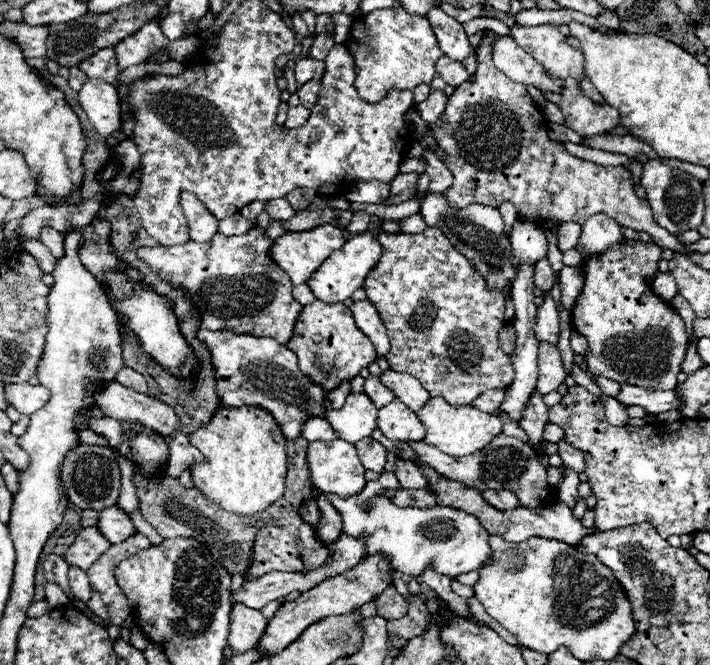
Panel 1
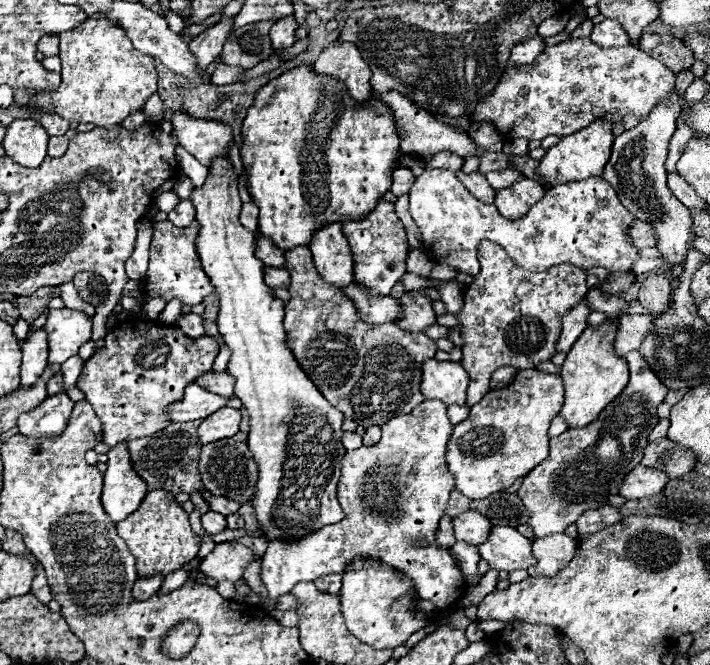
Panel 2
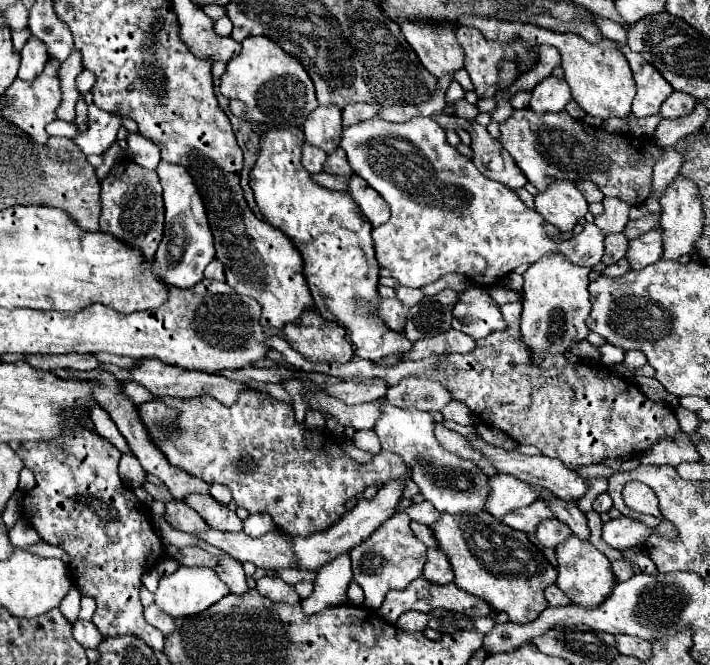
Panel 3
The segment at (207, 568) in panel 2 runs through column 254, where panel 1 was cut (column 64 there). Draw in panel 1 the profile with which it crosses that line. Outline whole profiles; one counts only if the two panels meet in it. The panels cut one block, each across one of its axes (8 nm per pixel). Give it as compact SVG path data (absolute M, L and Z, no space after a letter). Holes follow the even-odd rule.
M88 526L76 534L76 540L66 550L64 560L70 566L78 566L82 570L88 570L110 546L112 544L102 536L102 532L96 526Z

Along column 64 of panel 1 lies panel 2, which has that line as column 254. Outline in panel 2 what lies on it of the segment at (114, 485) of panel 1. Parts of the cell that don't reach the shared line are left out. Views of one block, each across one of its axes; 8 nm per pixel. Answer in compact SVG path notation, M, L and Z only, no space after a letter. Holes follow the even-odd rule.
M234 438L218 440L214 444L202 446L200 456L200 474L204 482L204 490L212 496L226 496L230 500L238 500L238 504L250 502L254 496L254 484L258 482L258 466L246 442L236 442Z

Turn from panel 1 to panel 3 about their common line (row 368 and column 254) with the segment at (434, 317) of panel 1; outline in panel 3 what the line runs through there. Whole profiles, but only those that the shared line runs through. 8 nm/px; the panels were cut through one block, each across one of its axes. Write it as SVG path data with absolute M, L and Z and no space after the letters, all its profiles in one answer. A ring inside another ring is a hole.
M248 390L238 398L234 406L222 406L214 398L158 398L148 402L140 410L140 420L152 436L152 442L164 452L172 466L184 468L188 474L202 478L204 482L218 482L232 490L234 502L240 508L246 508L250 514L266 512L272 516L274 524L288 536L306 538L314 532L330 528L346 514L346 502L362 494L368 486L384 484L390 478L400 478L406 472L406 466L398 454L382 450L374 456L370 464L358 464L350 460L334 440L326 440L322 430L310 430L304 424L298 424L294 410L286 402L270 402L266 406L258 398L256 390Z

